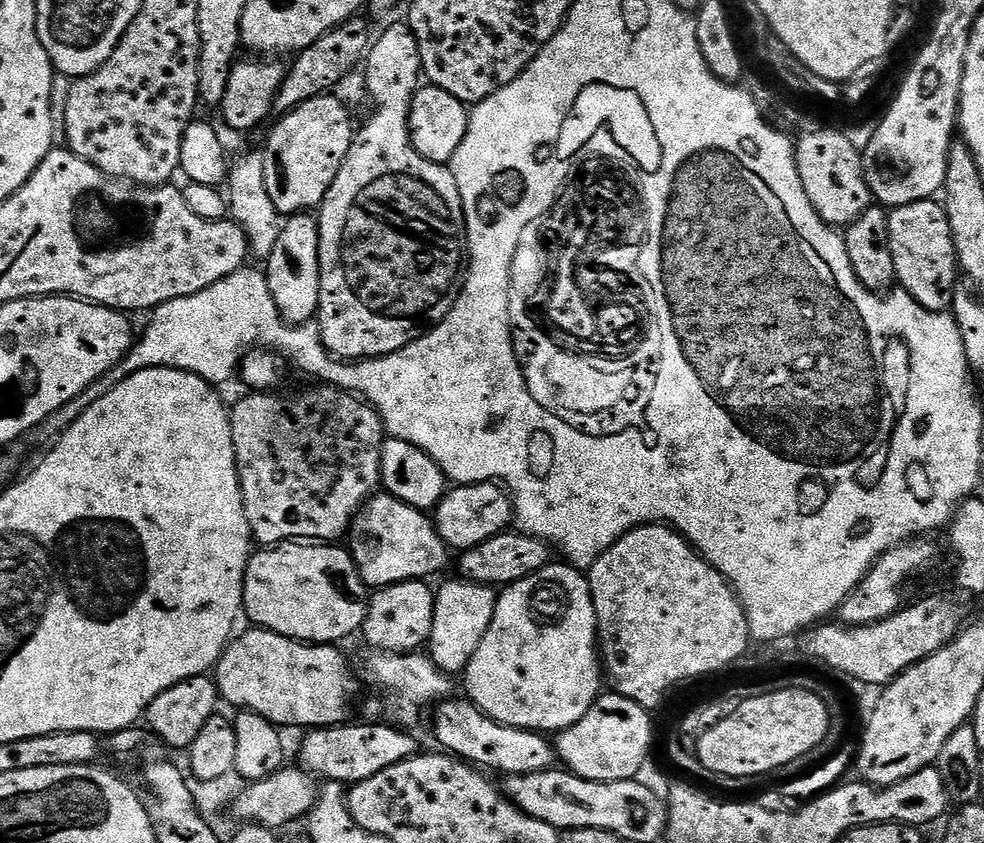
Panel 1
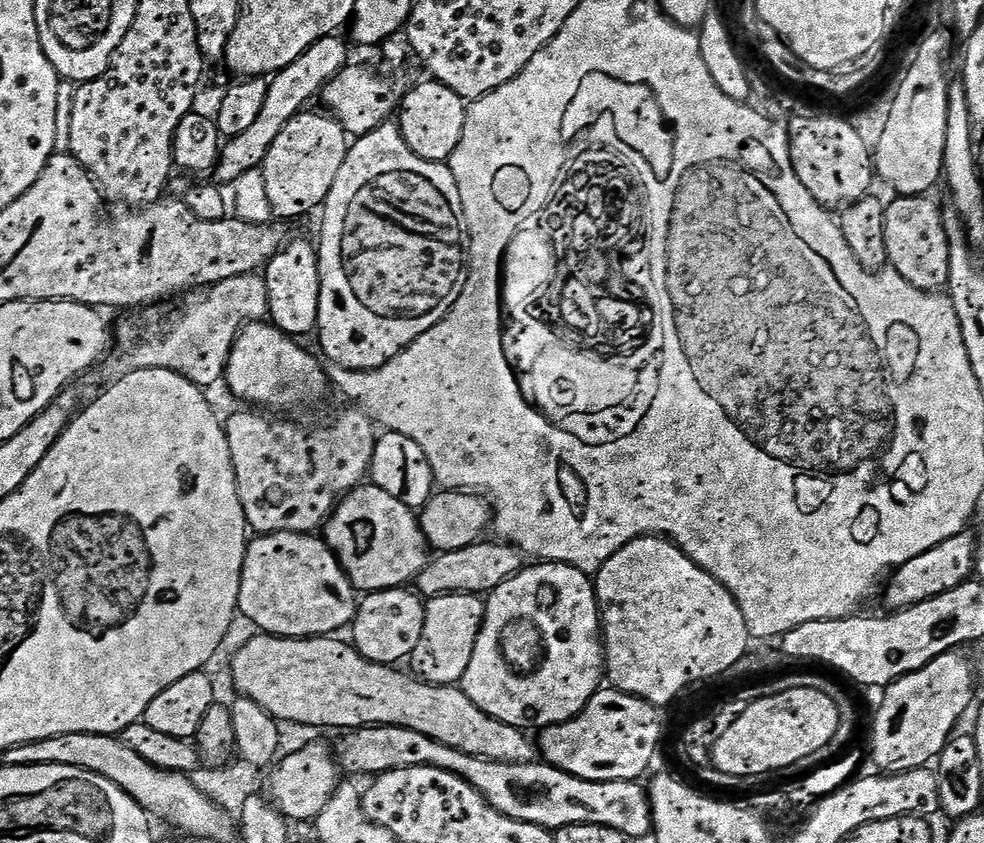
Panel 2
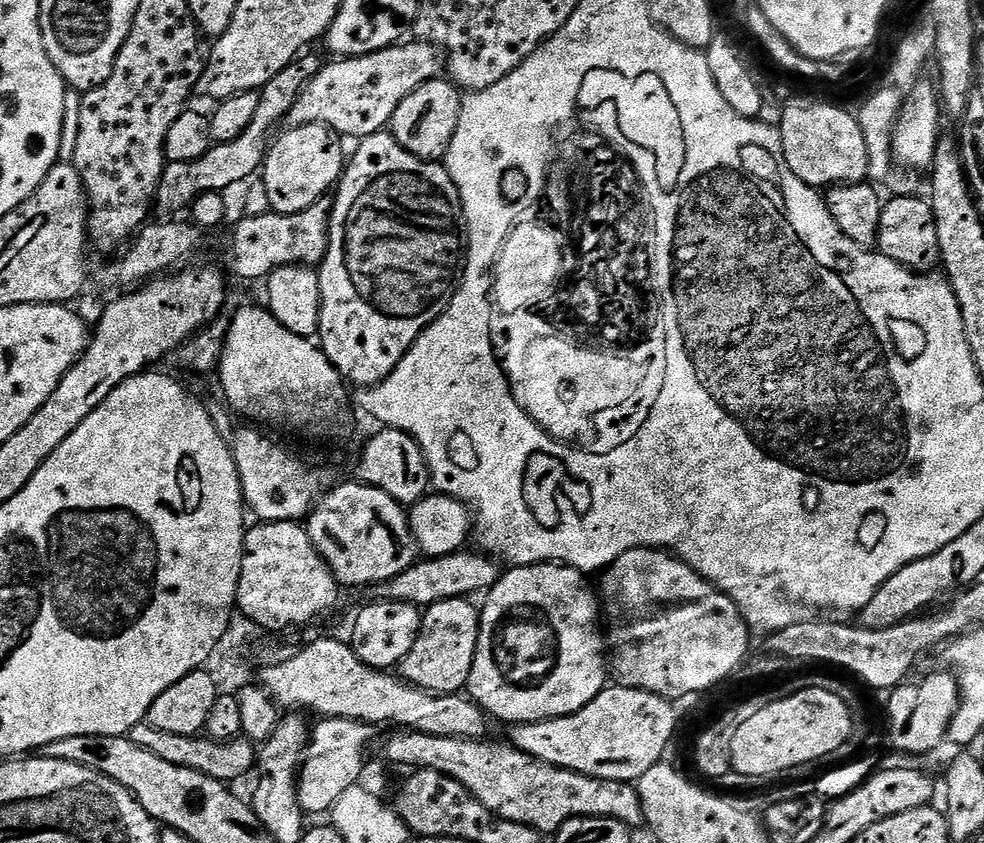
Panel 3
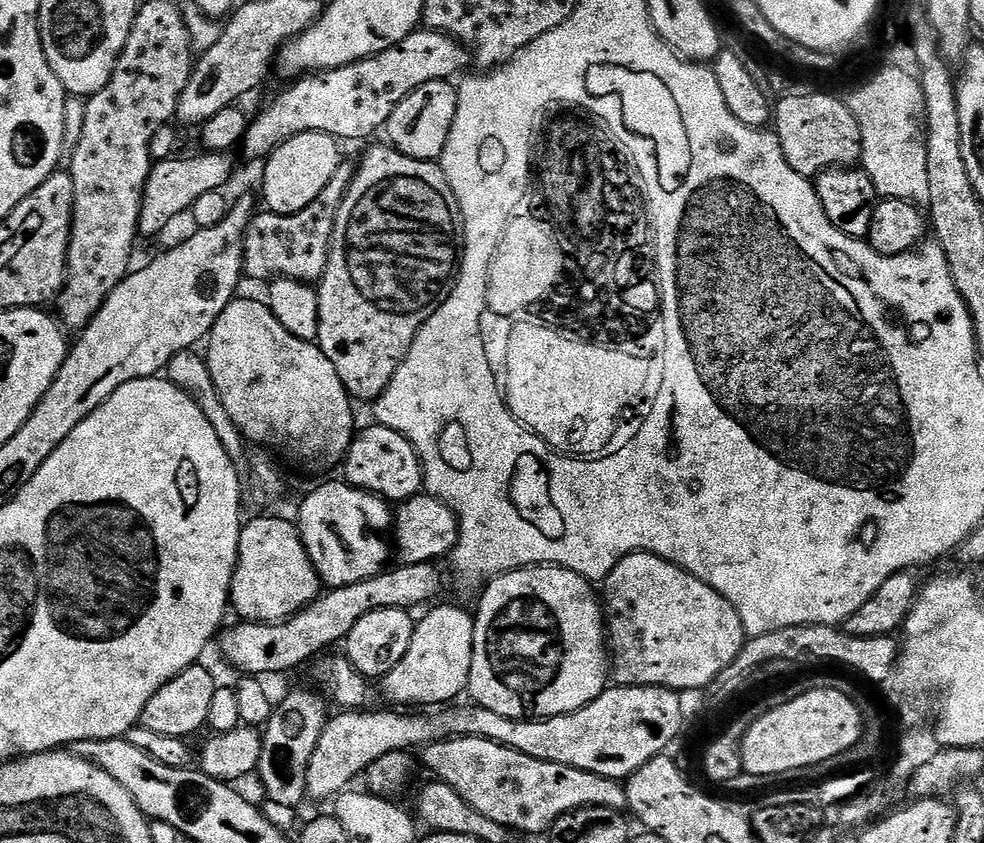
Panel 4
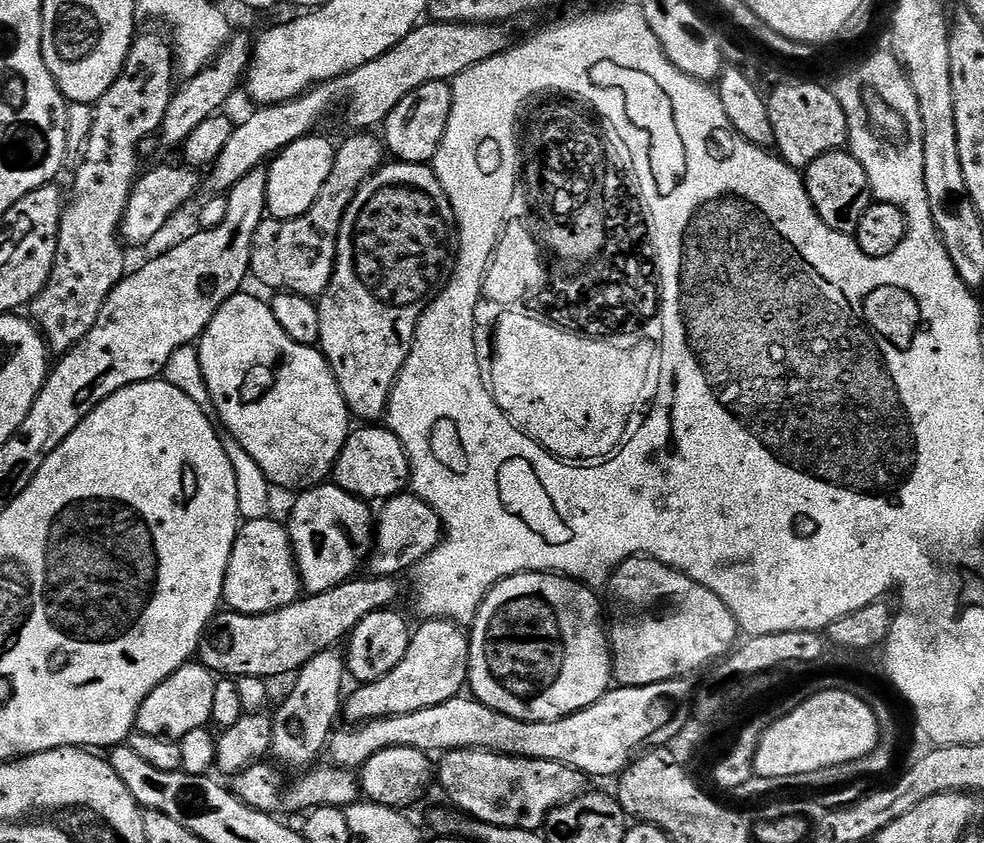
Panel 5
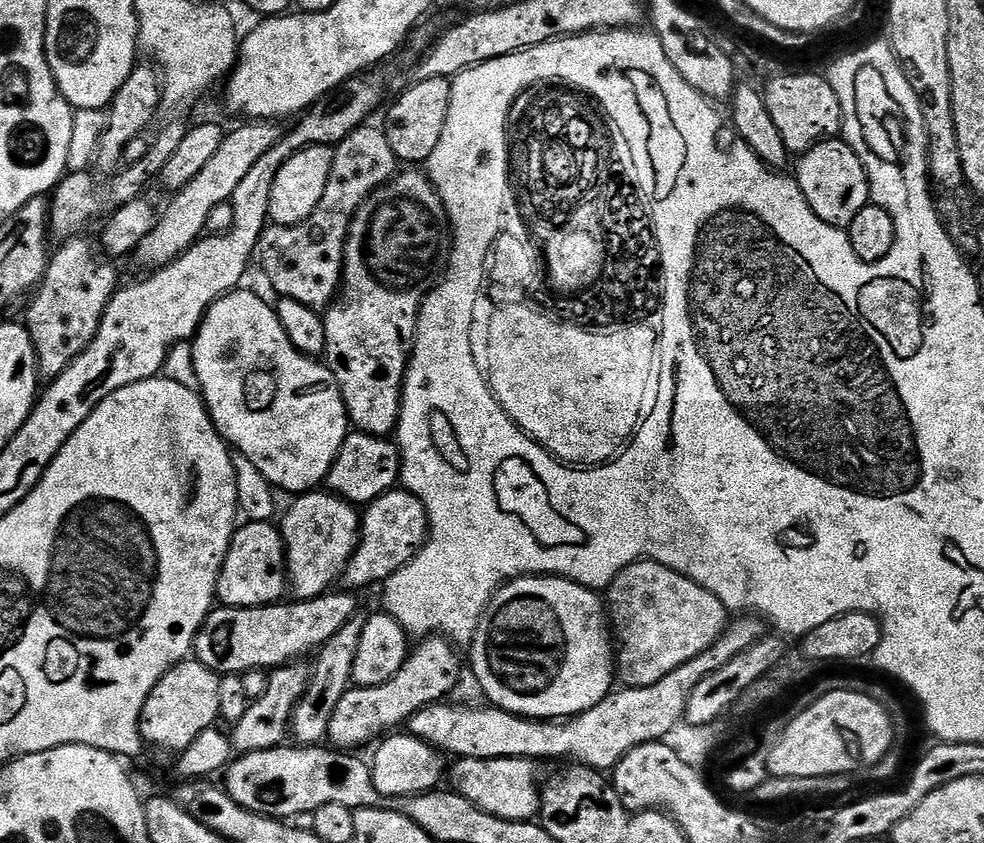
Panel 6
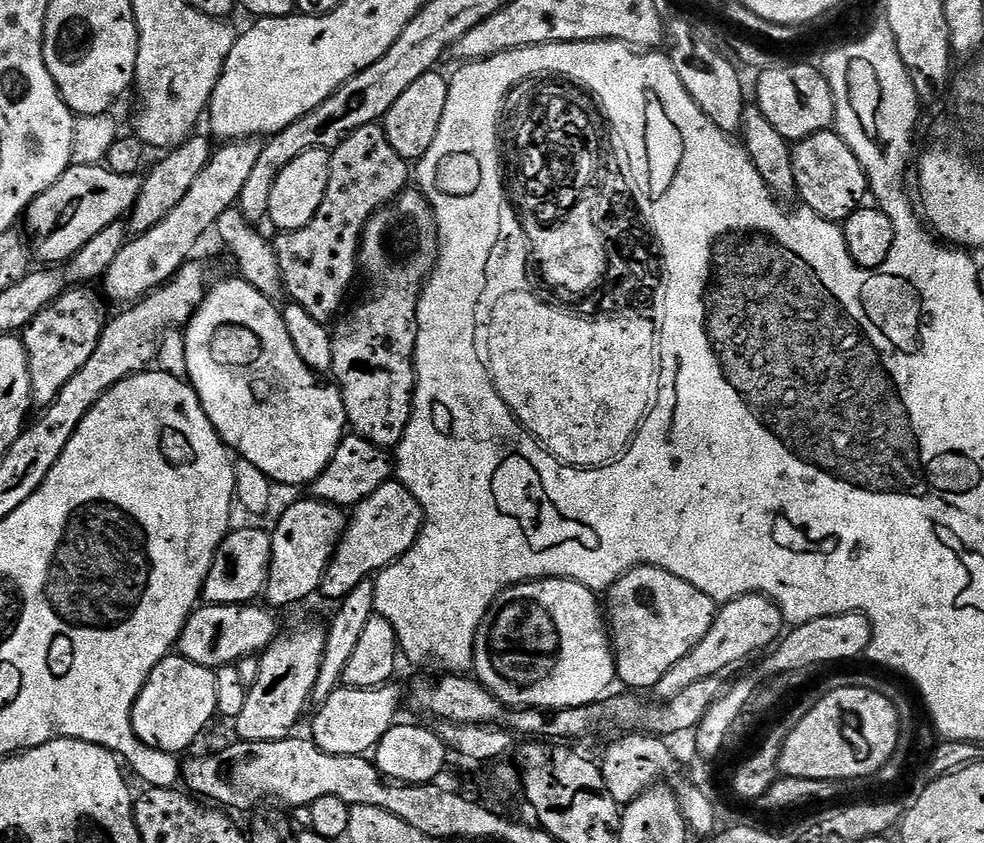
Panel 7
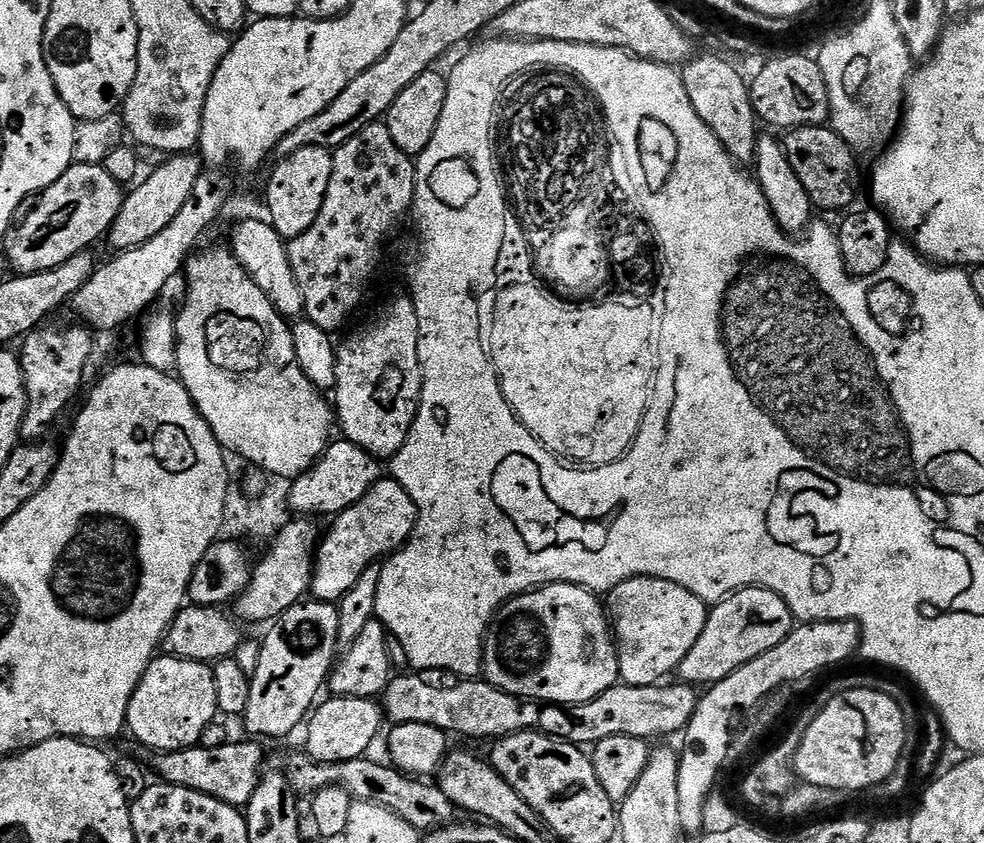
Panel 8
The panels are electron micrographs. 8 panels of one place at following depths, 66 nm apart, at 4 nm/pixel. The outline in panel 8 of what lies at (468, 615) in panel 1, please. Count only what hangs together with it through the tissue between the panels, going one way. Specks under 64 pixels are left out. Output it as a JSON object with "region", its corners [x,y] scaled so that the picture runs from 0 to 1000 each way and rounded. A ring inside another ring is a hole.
{"region":[[[337,826],[330,835],[322,834],[311,855],[312,896],[322,906],[347,906],[370,899],[373,885],[387,868],[391,854],[387,836],[381,829]]]}

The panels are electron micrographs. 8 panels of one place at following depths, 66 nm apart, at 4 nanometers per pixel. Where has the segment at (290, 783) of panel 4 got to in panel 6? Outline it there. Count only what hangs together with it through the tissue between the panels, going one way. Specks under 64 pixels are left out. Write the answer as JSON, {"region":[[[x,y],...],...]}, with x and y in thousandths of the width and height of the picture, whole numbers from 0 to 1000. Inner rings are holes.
{"region":[[[363,724],[354,738],[335,757],[320,775],[313,798],[313,813],[309,816],[307,828],[299,837],[295,855],[295,873],[302,884],[321,885],[332,874],[335,852],[339,849],[339,841],[348,830],[348,823],[359,815],[358,796],[360,779],[364,776],[364,760],[368,757],[368,747],[372,743],[374,731]]]}

